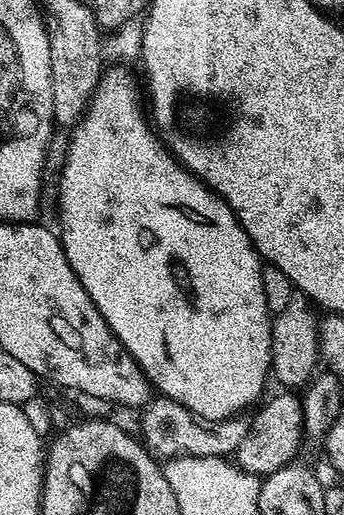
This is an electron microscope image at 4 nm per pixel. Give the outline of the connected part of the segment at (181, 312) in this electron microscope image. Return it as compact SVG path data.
M111 69L104 70L103 76L99 78L99 84L97 89L93 93L91 98L91 104L87 107L87 112L83 114L81 122L70 132L71 144L67 147L67 160L63 163L63 172L59 175L59 223L60 227L57 227L58 234L63 241L63 248L65 249L65 257L69 261L69 265L73 269L73 273L77 273L79 278L79 286L85 289L85 293L93 301L95 310L101 313L101 317L105 317L105 321L111 326L111 332L121 340L126 346L127 352L133 356L139 367L143 370L143 374L147 376L152 388L162 398L172 399L180 403L186 411L190 411L192 415L198 417L203 421L218 421L221 419L229 419L240 414L239 411L246 403L251 403L259 394L263 391L263 386L266 385L267 379L272 374L271 365L271 323L273 314L270 309L267 308L265 301L265 290L262 285L262 269L264 264L259 258L259 253L256 251L255 246L252 245L251 239L245 233L245 229L237 221L237 217L231 211L230 205L222 199L221 196L215 194L210 187L207 186L203 180L198 179L196 175L192 175L190 171L187 171L180 165L179 160L175 158L167 149L167 144L159 138L156 128L149 122L148 116L145 114L145 107L139 104L139 91L141 95L141 87L135 84L135 79L127 71L111 71Z

